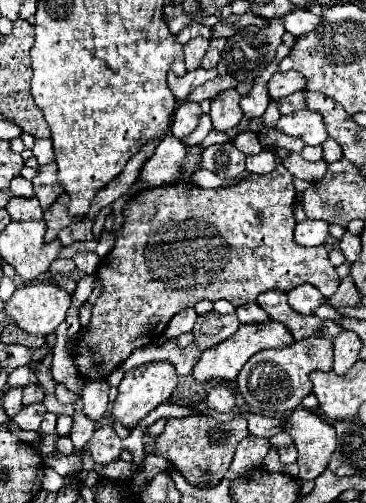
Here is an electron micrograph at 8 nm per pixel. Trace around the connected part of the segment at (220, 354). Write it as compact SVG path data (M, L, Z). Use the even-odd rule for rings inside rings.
M268 322L268 324L242 324L238 328L238 332L234 336L230 336L230 340L224 340L222 344L216 344L212 348L206 348L198 360L198 364L192 370L192 376L196 382L208 382L208 380L236 380L240 368L248 362L250 356L254 356L260 350L268 350L268 348L284 348L288 344L292 344L294 338L290 336L290 332L278 324L278 322Z

